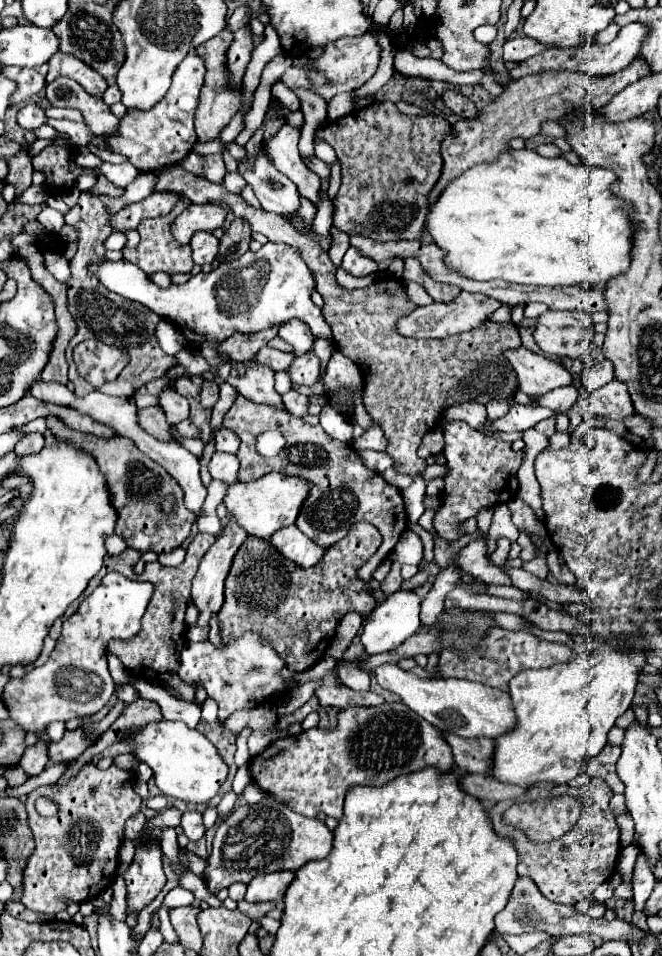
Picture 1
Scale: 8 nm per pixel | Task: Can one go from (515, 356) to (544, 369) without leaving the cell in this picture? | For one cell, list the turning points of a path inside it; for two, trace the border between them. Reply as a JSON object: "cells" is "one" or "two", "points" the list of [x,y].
{"cells":"one","points":[[541,366]]}

